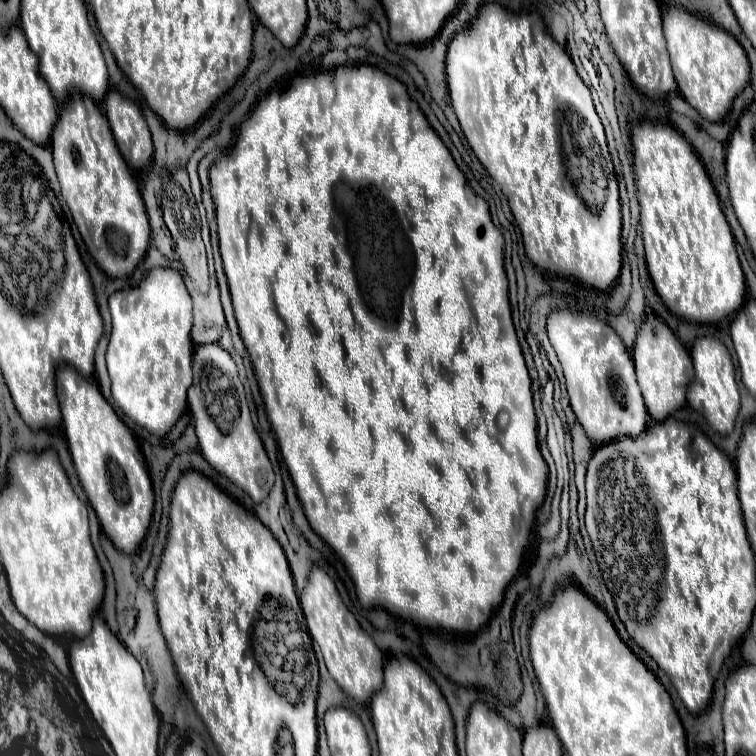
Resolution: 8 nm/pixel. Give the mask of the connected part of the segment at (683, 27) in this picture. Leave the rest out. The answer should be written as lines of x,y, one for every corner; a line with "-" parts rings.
681,6
663,10
663,30
681,96
709,122
721,122
733,100
749,84
749,60
743,46
723,28
691,16

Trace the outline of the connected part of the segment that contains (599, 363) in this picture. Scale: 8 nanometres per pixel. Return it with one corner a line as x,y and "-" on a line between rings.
559,310
549,314
547,334
563,366
571,408
589,440
607,444
619,436
637,438
647,426
647,408
639,392
633,360
615,330
591,314

